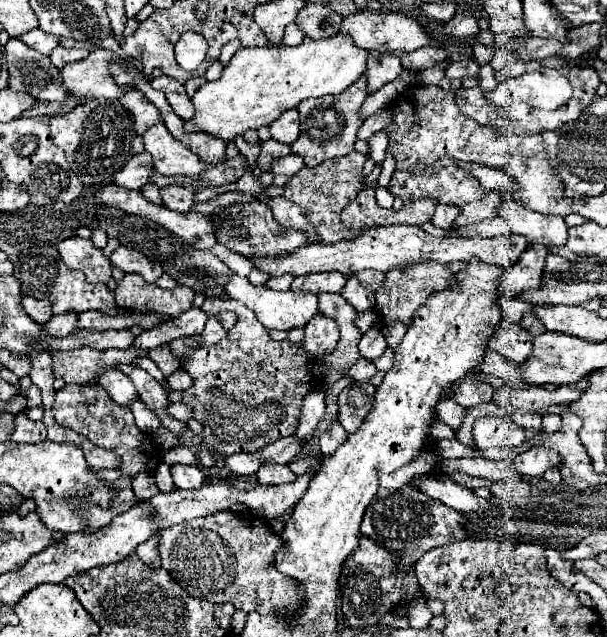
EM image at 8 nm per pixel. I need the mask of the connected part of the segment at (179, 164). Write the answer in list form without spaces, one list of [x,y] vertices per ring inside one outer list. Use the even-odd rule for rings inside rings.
[[[157,121],[143,133],[145,149],[153,155],[153,165],[161,175],[199,175],[209,167],[191,149],[183,147],[167,127]]]

